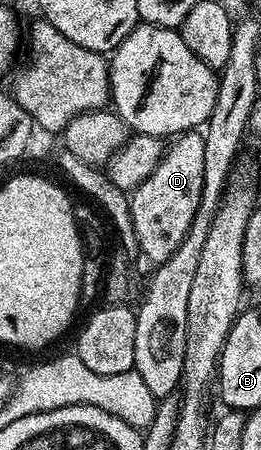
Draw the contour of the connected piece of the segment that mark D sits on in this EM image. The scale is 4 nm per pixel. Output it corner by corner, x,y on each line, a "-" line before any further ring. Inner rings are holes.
200,131
183,132
168,145
165,157
155,166
151,178
147,178
133,189
129,196
129,209
131,210
131,222
135,226
135,238
140,255
153,260
154,265
162,264
187,238
187,230
195,218
195,210
199,210
199,202
203,194
203,142
204,135

